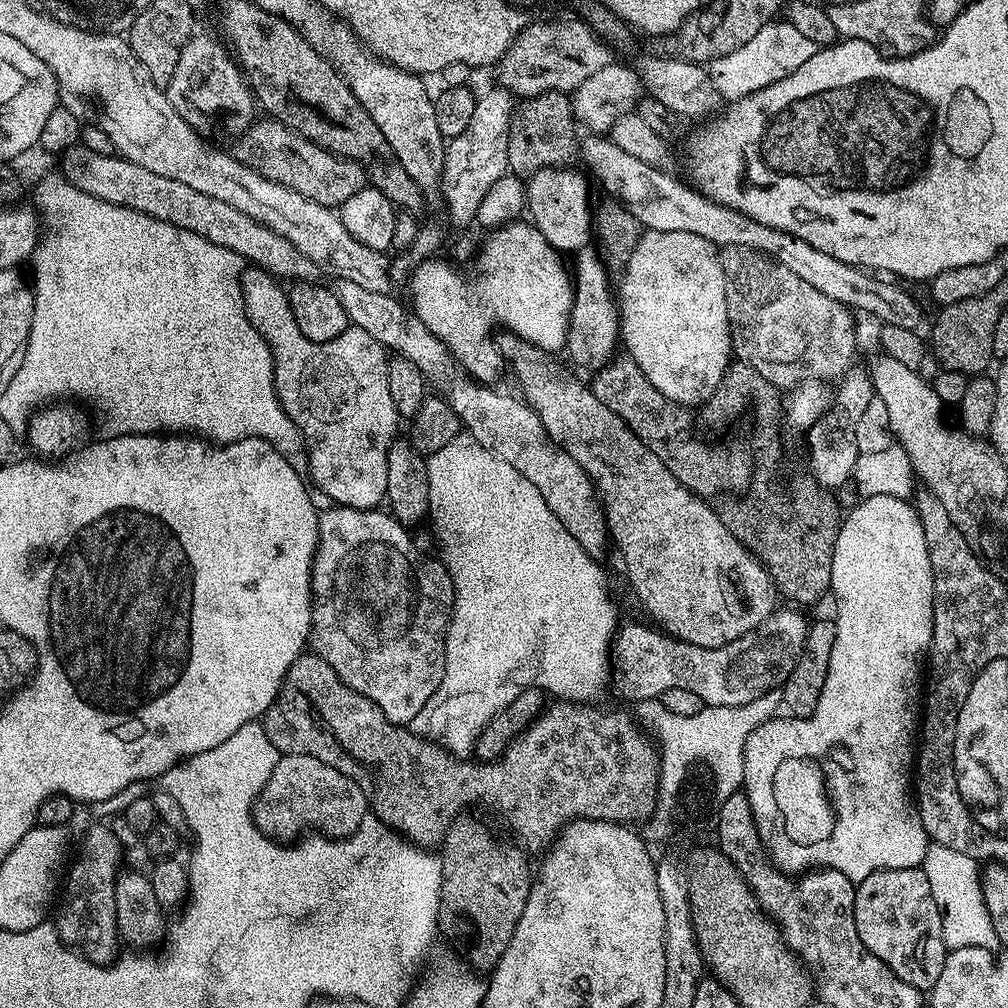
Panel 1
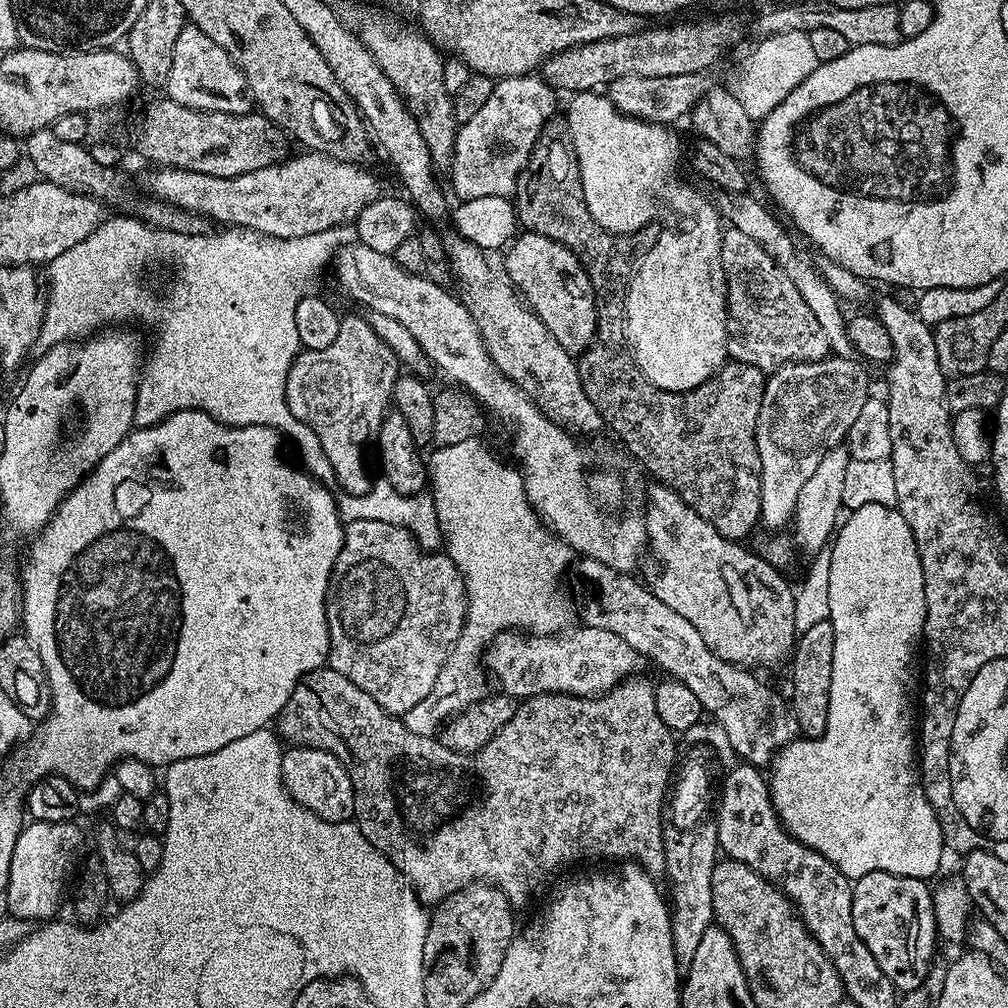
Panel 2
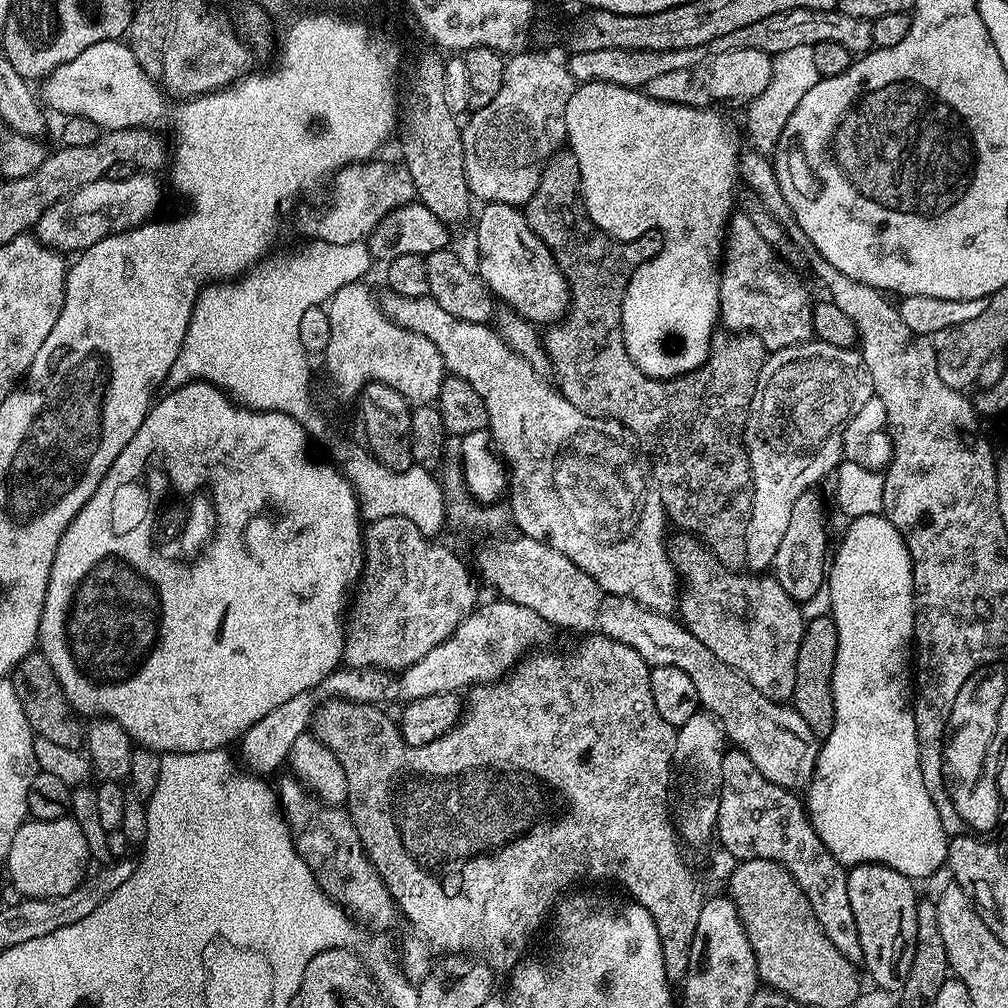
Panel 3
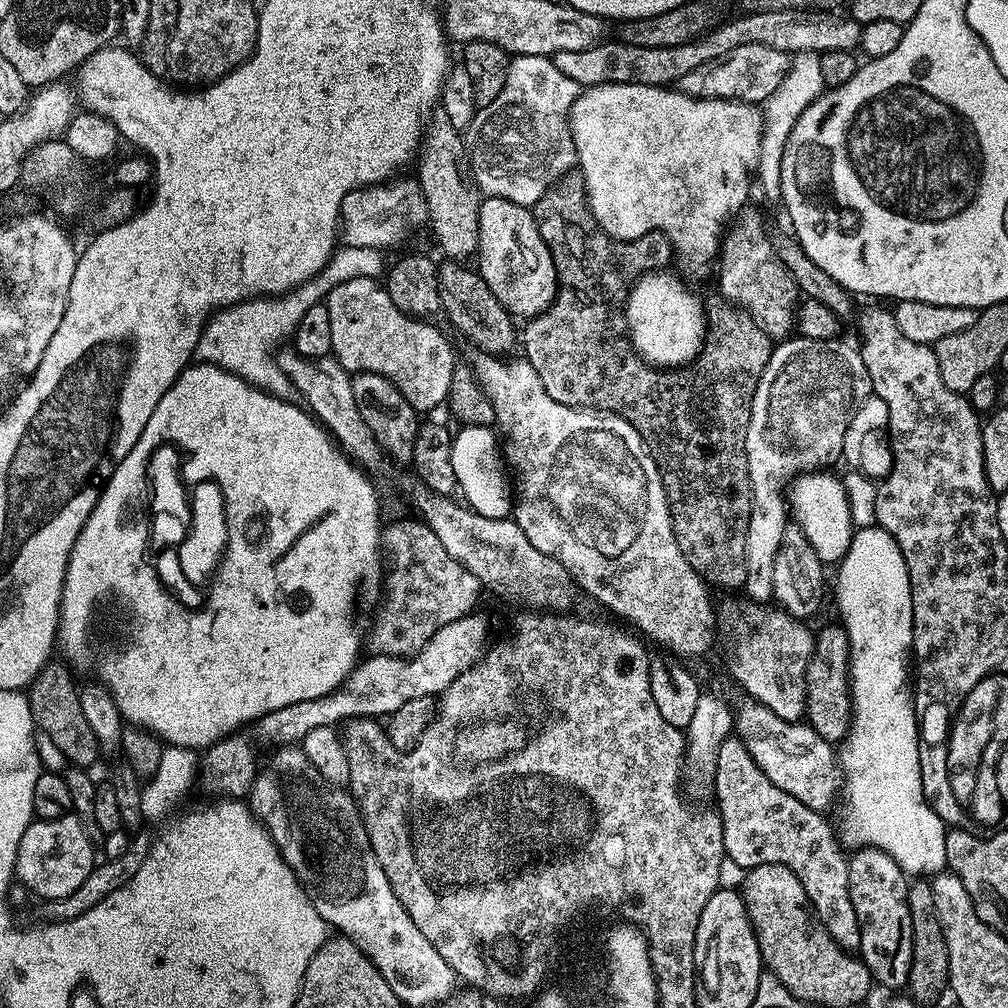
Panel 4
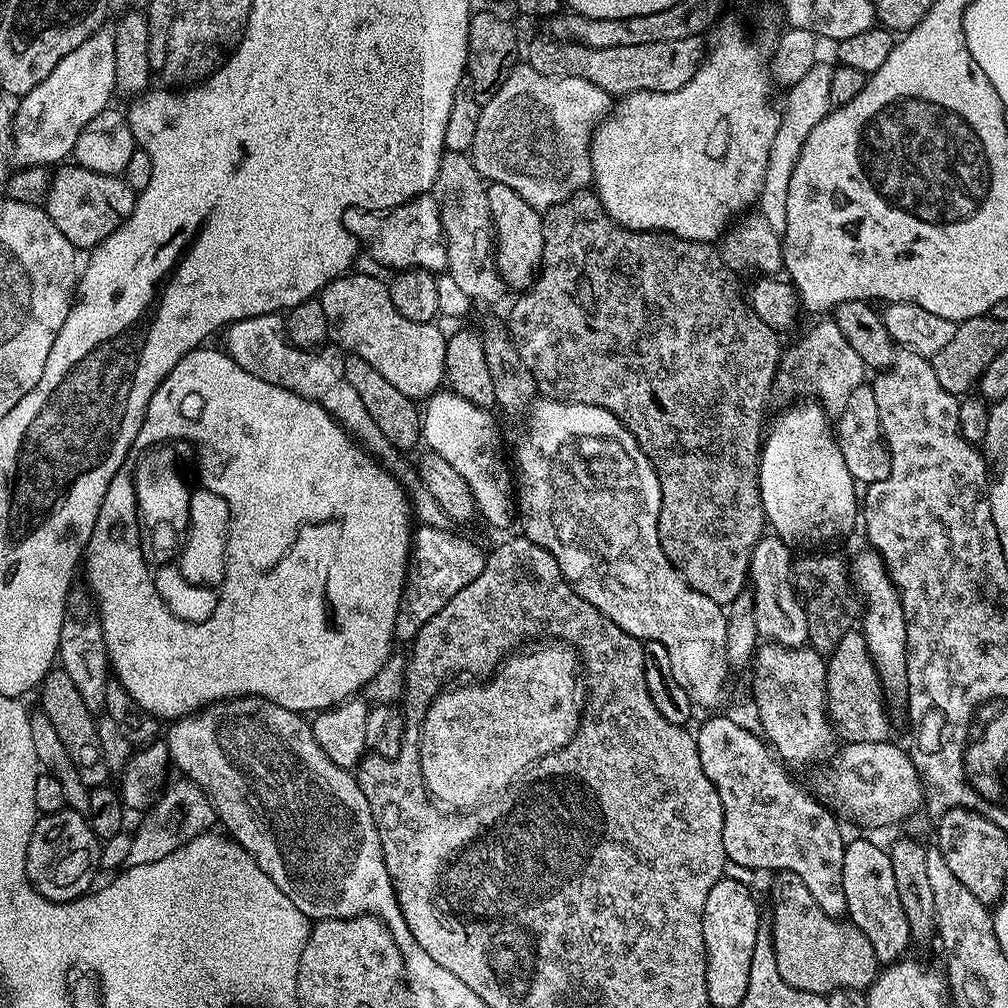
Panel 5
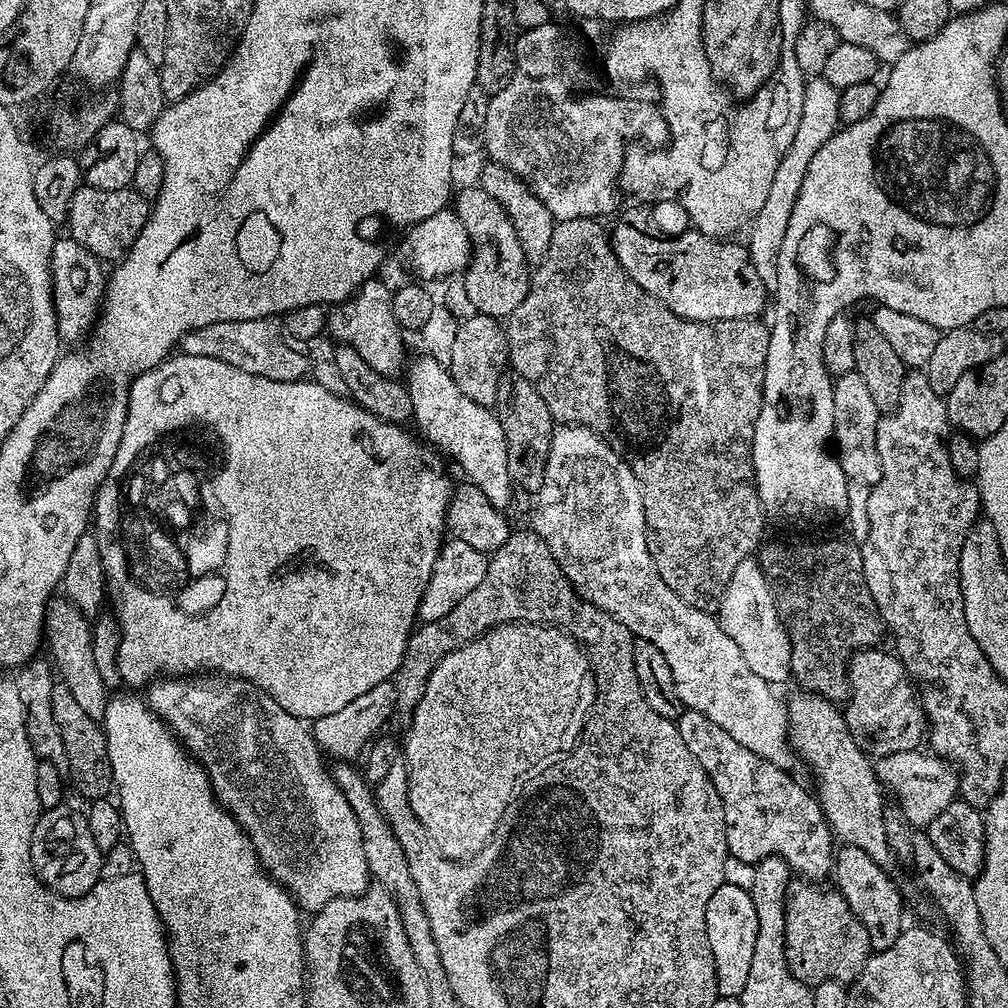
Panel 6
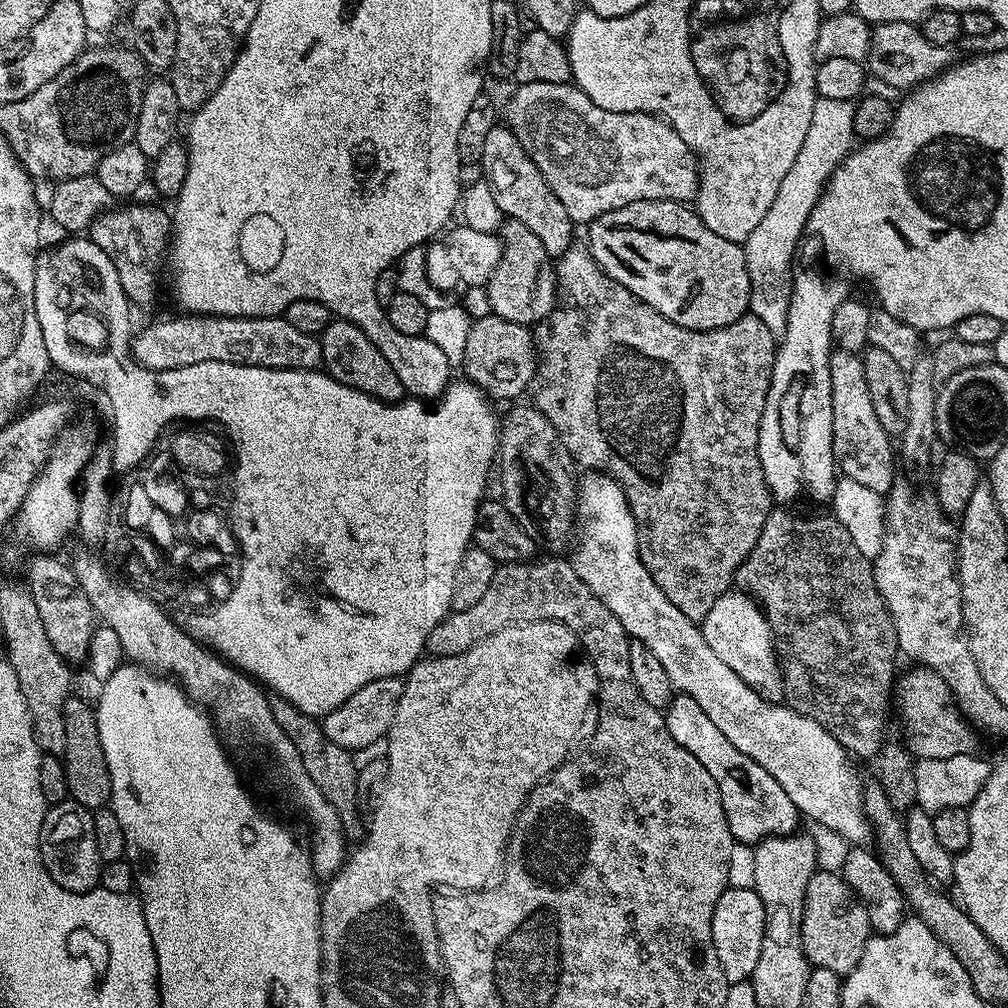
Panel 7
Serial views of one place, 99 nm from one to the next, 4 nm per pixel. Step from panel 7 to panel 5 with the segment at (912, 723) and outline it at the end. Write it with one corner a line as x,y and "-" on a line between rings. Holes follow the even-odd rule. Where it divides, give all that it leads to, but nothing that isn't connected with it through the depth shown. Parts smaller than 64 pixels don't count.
849,630
838,638
832,651
827,653
826,694
828,695
828,722
841,741
882,742
891,737
892,724
888,721
888,708
884,705
886,689
866,646
863,631

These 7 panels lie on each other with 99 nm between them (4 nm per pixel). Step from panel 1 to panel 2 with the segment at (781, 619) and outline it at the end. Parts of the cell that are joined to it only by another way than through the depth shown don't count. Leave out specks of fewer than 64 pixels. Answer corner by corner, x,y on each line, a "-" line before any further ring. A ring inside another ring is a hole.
579,626
573,632
560,630
555,634
529,634
524,630
499,632
483,650
482,662
488,672
500,683
499,691
506,696
527,698
541,696
546,692
566,692
569,696
600,696
616,687
621,680
635,676
645,667
646,661
640,652
610,630

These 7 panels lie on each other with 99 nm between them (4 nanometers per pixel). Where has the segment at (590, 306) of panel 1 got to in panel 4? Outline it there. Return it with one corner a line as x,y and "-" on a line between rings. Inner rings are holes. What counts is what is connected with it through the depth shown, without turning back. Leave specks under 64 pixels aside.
484,196
478,210
478,246
475,257
480,260
478,271
486,286
490,286
490,294
494,294
494,298
498,298
498,302
502,302
502,306
513,317
531,318
542,314
552,305
552,299
556,296
554,258
550,258
550,250
546,242
542,242
542,234
531,207
510,202
506,198

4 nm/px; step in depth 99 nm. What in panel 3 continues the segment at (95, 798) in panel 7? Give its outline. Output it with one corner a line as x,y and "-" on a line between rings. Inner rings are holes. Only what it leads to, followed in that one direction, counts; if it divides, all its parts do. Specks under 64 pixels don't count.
39,654
27,656
17,666
16,671
10,676
13,686
16,688
18,698
24,707
26,718
30,722
33,733
42,738
49,739
55,745
73,749
79,749
86,740
86,728
81,717
72,711
70,702
46,658

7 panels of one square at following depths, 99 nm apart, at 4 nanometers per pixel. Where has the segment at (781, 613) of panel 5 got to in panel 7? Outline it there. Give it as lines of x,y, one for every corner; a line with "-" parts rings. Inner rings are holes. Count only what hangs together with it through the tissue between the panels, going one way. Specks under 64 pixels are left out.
729,590
721,594
718,602
710,606
702,622
706,646
752,687
760,697
769,702
784,699
784,679
780,673
780,662
776,654
776,642
772,638
772,628
764,616
764,610
743,590

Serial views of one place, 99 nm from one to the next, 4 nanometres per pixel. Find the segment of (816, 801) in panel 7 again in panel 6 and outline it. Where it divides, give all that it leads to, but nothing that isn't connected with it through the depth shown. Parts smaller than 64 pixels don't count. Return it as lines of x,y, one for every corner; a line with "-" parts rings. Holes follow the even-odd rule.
560,424
552,433
550,454
544,467
544,477
540,487
535,489
536,501
532,504
531,531
538,534
550,546
550,554
566,574
572,587
584,599
610,614
622,626
631,630
633,637
654,642
658,650
670,662
670,674
674,674
674,686
678,686
678,698
682,698
685,709
710,718
734,742
742,742
748,750
754,750
763,760
791,769
794,752
790,747
788,730
788,710
783,699
775,696
773,685
768,684
742,658
742,650
730,634
720,625
711,611
690,606
658,574
654,558
648,545
648,527
644,509
644,491
640,479
620,456
607,444
605,437
592,428
581,424

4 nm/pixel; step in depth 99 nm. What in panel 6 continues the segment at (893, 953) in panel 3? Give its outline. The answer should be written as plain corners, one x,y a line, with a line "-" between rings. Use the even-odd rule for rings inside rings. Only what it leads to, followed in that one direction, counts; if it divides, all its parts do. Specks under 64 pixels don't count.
844,844
834,856
834,884
838,891
846,898
850,910
866,926
866,934
870,934
870,942
877,952
886,950
898,942
901,932
906,927
904,921
904,900
900,897
900,892
896,889
893,877
870,858
863,850
858,850
858,846

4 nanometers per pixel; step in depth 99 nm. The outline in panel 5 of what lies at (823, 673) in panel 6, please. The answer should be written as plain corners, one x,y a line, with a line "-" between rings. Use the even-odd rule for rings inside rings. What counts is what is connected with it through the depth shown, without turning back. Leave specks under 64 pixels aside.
804,554
794,564
794,588
804,595
802,607
808,616
807,643
821,654
832,651
832,647
857,623
862,612
862,600
858,595
850,575
850,564
840,556
820,556
824,554

